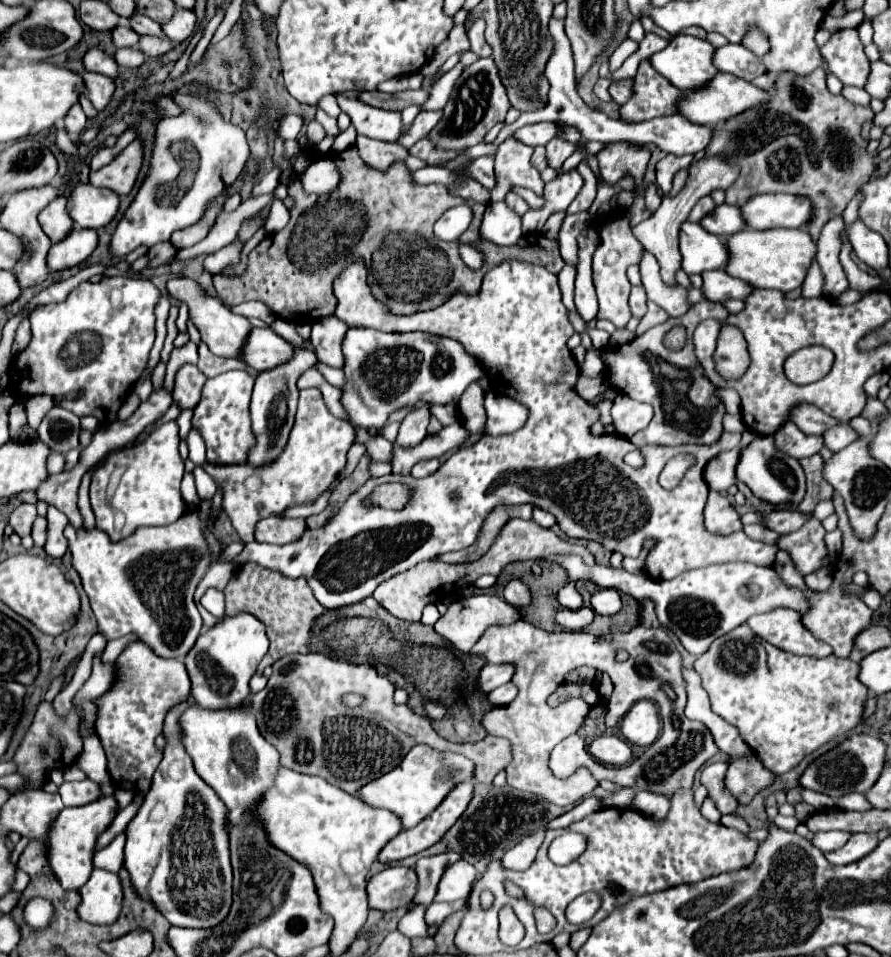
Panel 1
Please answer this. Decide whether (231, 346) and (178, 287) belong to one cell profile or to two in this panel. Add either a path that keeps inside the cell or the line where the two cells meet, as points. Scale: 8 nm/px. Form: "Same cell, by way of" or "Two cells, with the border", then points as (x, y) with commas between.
Same cell, by way of (206, 318)

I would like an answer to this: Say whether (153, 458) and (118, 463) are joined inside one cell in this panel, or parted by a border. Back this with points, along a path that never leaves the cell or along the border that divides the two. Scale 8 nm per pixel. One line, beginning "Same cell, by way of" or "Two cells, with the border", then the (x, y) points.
Same cell, by way of (135, 464)

